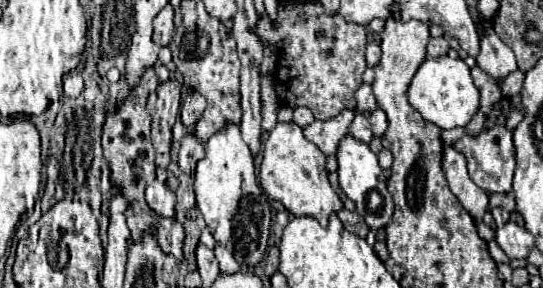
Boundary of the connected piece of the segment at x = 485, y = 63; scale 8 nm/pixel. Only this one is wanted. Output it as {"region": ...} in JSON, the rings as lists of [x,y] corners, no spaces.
{"region":[[[491,26],[479,28],[479,40],[481,40],[481,50],[475,56],[475,62],[483,72],[497,78],[497,82],[503,82],[507,74],[517,70],[513,50],[505,42],[501,42],[501,38],[495,34]]]}

